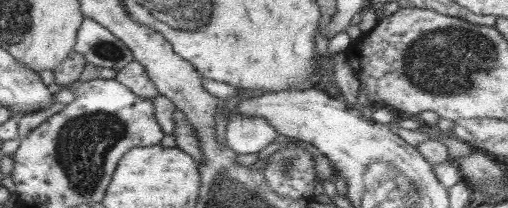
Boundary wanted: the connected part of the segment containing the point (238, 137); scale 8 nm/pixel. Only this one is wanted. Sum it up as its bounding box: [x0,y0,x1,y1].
[226,112,278,155]

